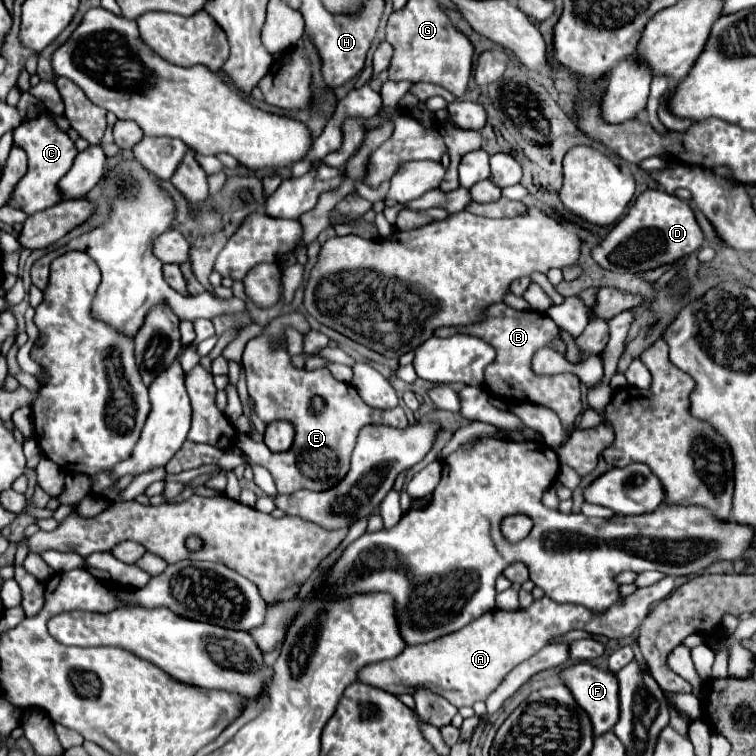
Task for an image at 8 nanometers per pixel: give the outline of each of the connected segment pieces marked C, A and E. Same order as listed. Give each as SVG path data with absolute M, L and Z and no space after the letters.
M39 113L37 117L33 117L31 121L21 123L15 131L13 131L13 145L23 149L29 157L29 171L27 175L21 179L21 183L17 183L9 205L23 209L27 215L33 215L35 211L43 211L47 207L57 205L63 199L63 193L59 189L59 179L71 169L73 159L77 157L77 147L75 143L69 139L69 135L65 131L61 131L51 113Z
M661 579L649 587L637 589L633 595L623 597L619 603L601 611L601 615L581 605L555 603L549 597L535 599L527 609L493 609L457 633L449 633L431 643L411 645L393 659L365 665L361 671L357 671L357 679L393 695L429 689L445 697L455 707L471 707L475 701L485 701L513 667L533 657L539 649L551 643L551 639L561 637L567 631L581 629L593 635L605 635L609 639L629 637L647 617L649 605L661 597L663 587L675 587L675 579Z
M289 313L273 319L259 337L245 345L243 367L247 371L247 389L257 417L263 423L271 423L275 419L289 421L295 427L295 441L285 453L247 457L251 463L263 465L273 475L279 493L295 493L299 489L329 491L347 475L357 433L365 423L383 423L403 429L407 427L407 417L399 405L389 409L389 413L365 405L351 385L335 381L325 367L313 371L295 369L289 361L289 353L283 347L269 347L269 339L283 333L285 325L291 325L301 333L309 331L309 325L301 313Z

